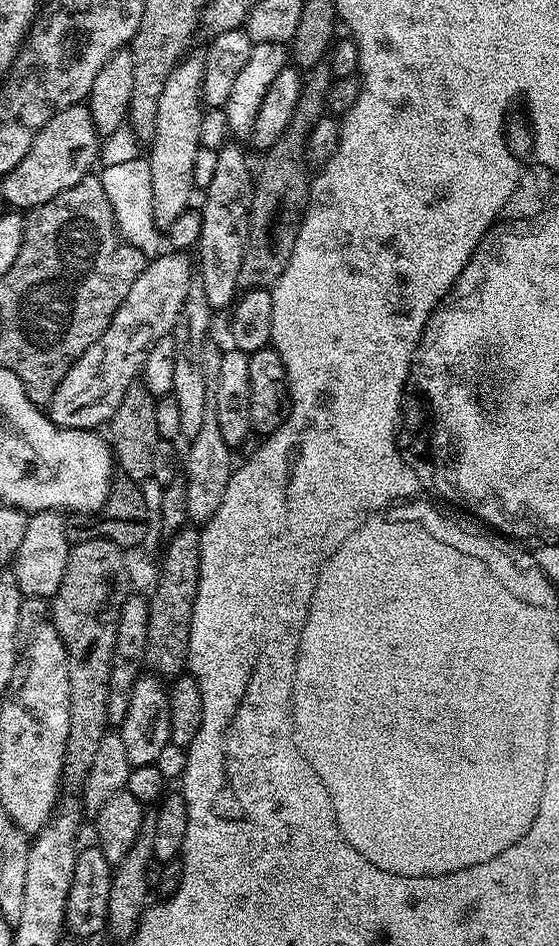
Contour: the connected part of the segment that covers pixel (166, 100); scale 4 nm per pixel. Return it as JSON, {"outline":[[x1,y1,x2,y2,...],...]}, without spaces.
{"outline":[[185,55,176,69,166,78,162,95,158,98,158,119,154,121,154,134,150,141,152,149,146,152,150,166,153,191,153,222,160,230,167,230,178,214,189,211,194,182,194,156,200,147,202,118,202,82,204,81,204,56]]}

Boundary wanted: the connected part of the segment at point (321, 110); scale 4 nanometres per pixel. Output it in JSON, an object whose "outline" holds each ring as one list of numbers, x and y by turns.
{"outline":[[321,62,307,69,303,77,304,88,300,92,294,118,290,118,290,126,286,126,282,138,278,138,278,142,274,142,274,146,263,153,264,165,261,166,260,172,258,168,255,173,252,205,248,208,248,237,242,254,242,274,238,274,241,289,275,288,278,278,282,278,282,270,286,270,286,262,290,262,290,254,294,254,294,242,298,242,298,230,302,226,304,211,308,208,310,172,304,169,306,141,312,132,312,127,319,122,321,116,325,115,333,79,331,63]]}

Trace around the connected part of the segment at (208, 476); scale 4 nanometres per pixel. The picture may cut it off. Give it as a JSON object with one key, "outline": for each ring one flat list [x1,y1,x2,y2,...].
{"outline":[[212,342,205,343,204,349,202,350,202,374,206,374,206,418,204,421,202,421,202,426,201,428,199,428,198,434,194,434,192,437,190,437,189,444,192,445,189,446,188,456,186,452,186,459,183,461,182,464,182,475,184,477,184,480,186,481,186,510,188,511,189,521,191,521,191,523,196,526,203,526,207,524,210,518,214,518,214,514,217,512,218,506,222,506,222,494,226,494,228,483,230,483,230,481,232,481,234,478,234,463,232,464,232,456,234,456,234,452,233,449,226,446,226,441,222,438,222,433,218,430,218,418,216,417,216,407,214,406,214,402,218,398,218,373,220,373,222,363,222,358,220,357,221,351,221,345,218,346,216,344,212,344]]}

